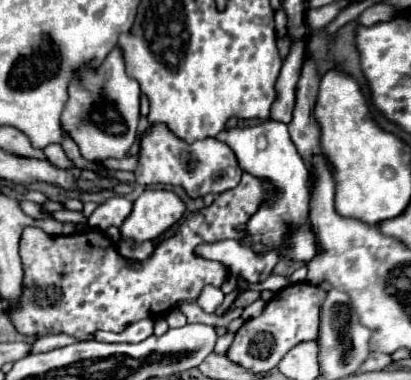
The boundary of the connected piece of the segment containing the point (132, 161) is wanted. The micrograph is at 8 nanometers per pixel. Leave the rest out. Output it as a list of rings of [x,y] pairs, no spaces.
[[[139,154],[135,156],[127,156],[125,160],[105,160],[101,162],[105,164],[109,170],[127,170],[127,172],[135,172],[139,166]]]

